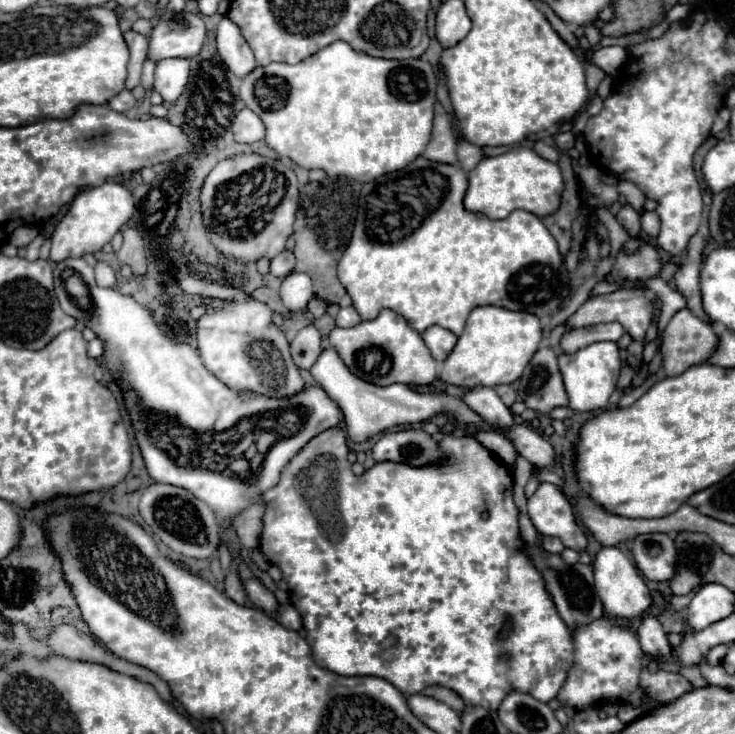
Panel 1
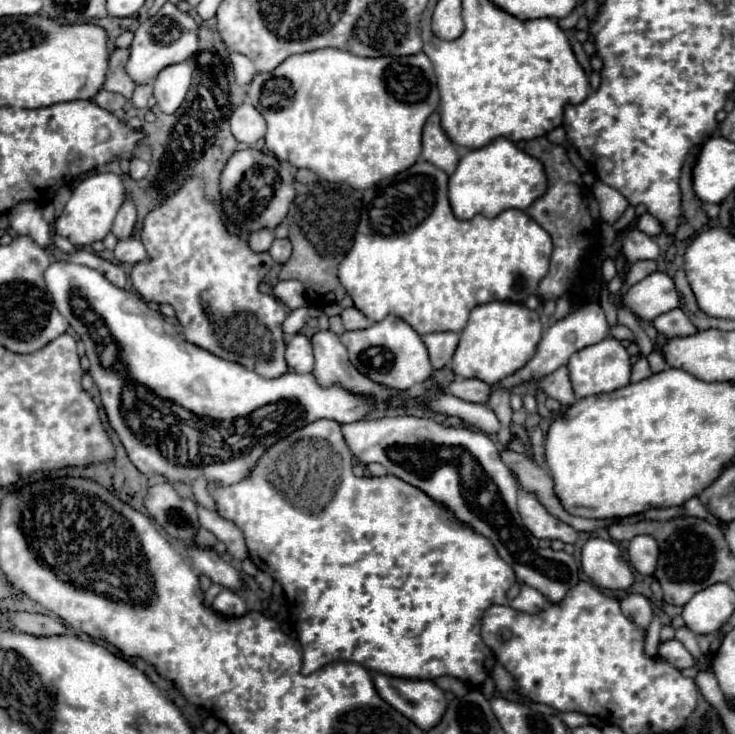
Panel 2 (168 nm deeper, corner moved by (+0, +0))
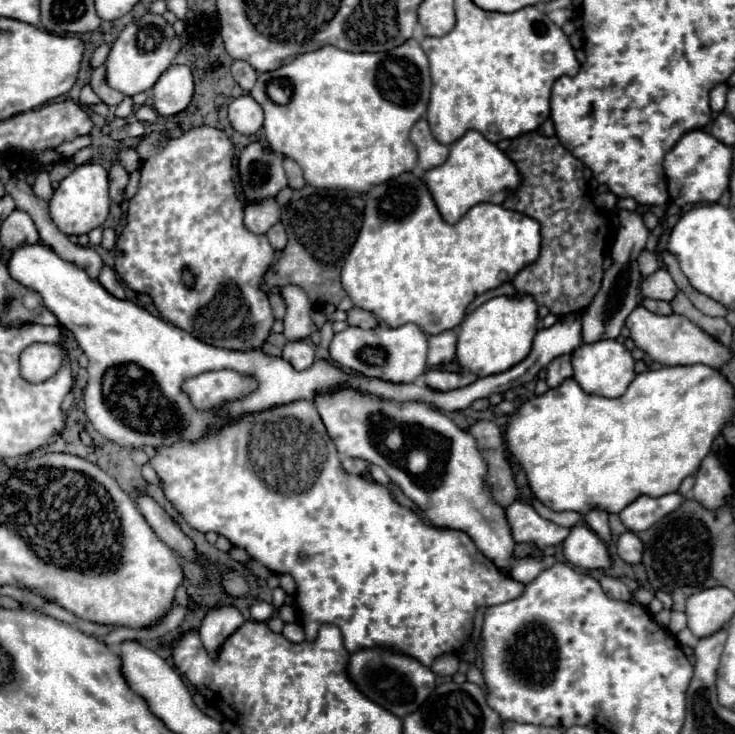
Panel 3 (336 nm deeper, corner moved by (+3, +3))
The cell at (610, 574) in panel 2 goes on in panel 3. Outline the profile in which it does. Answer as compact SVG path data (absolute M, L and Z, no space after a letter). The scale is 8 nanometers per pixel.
M573 526L563 540L563 556L577 568L595 570L611 564L605 542L587 526Z

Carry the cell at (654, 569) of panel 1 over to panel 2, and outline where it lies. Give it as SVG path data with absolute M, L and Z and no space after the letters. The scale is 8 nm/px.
M638 535L630 541L628 555L630 555L630 563L636 567L640 575L654 575L660 555L658 541L652 535Z

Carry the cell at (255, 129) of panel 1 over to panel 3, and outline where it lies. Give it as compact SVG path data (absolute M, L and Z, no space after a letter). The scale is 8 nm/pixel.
M247 94L239 96L229 104L231 126L241 134L255 134L263 126L263 108Z

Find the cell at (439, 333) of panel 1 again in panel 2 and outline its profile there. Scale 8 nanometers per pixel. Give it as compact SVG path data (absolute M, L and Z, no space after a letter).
M428 333L422 337L422 341L428 347L432 367L442 369L444 365L450 363L458 347L458 333Z

